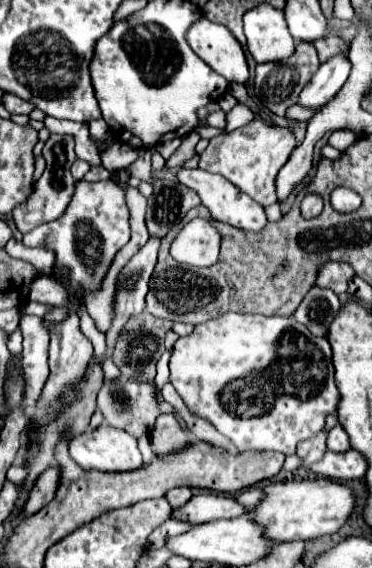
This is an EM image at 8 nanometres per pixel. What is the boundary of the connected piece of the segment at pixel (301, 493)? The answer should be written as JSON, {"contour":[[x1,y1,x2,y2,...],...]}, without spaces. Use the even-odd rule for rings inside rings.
{"contour":[[330,479,270,483,262,489,266,491,266,499,252,509,252,517,260,519,268,537,276,541,310,541,332,535,350,519,356,507,354,489]]}

